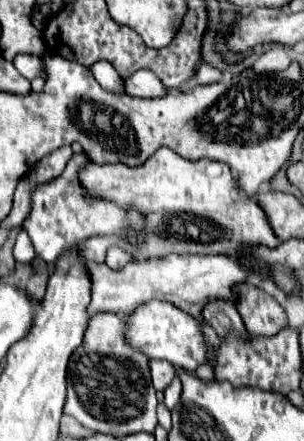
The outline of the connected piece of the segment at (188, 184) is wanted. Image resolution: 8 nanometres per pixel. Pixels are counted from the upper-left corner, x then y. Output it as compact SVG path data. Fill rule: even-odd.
M163 147L159 149L147 163L141 167L127 167L127 165L93 165L87 163L85 169L79 173L79 183L87 191L87 197L101 197L107 201L117 203L123 211L139 209L141 217L145 219L145 227L141 231L143 241L135 241L143 257L161 257L167 253L187 255L187 253L201 253L201 255L217 255L217 253L235 253L235 257L245 255L245 245L267 245L275 247L279 241L273 235L271 227L267 225L263 209L253 199L247 199L235 189L235 179L231 171L221 161L199 159L199 161L183 161L177 153Z

